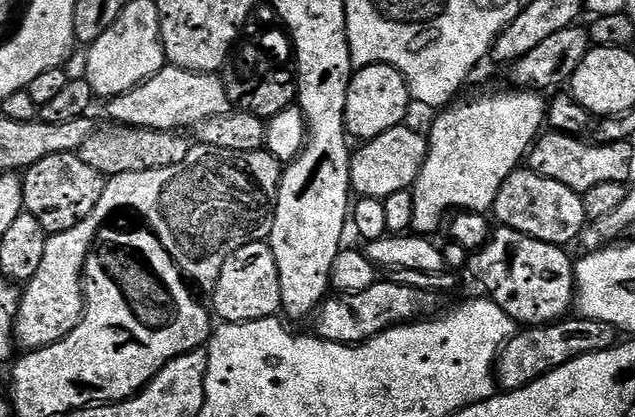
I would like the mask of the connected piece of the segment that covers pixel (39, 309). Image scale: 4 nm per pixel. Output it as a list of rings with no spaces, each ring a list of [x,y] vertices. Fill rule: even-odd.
[[[195,145],[181,165],[110,176],[93,213],[85,221],[77,221],[73,229],[48,238],[45,258],[19,296],[16,344],[27,351],[38,351],[61,341],[79,324],[85,302],[81,280],[91,244],[104,229],[106,219],[122,207],[136,211],[144,219],[142,222],[159,238],[176,268],[184,276],[187,274],[195,287],[204,287],[207,293],[214,291],[217,277],[221,277],[221,265],[234,251],[241,245],[270,240],[280,174],[280,162],[266,149],[234,151]]]

